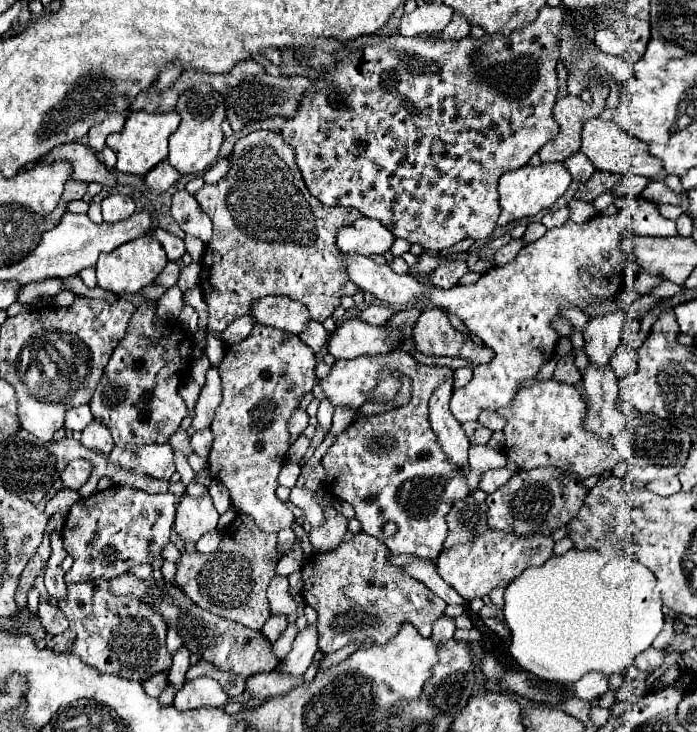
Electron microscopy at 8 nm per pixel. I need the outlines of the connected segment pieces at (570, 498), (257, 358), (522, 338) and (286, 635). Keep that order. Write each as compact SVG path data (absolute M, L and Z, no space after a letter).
M535 468L531 472L519 470L507 484L487 496L487 522L489 528L513 532L517 536L527 534L551 534L555 528L565 526L583 506L587 490L577 478L569 478L555 468Z
M255 324L243 342L227 348L219 374L223 402L211 424L215 440L209 454L209 472L227 486L237 512L253 516L261 530L279 532L289 528L295 518L275 494L277 474L289 450L287 422L299 400L315 384L315 354L299 336Z
M641 196L617 198L615 206L617 206L617 212L613 216L597 214L583 224L575 224L569 220L559 228L547 230L547 234L543 238L521 248L521 252L517 254L517 258L511 264L501 266L501 268L493 266L475 284L453 286L449 290L419 284L411 274L399 276L387 264L379 266L369 256L363 256L363 254L345 254L343 264L345 264L347 276L351 276L351 282L355 282L363 292L371 292L377 300L381 300L387 306L405 308L425 296L437 308L443 308L447 312L457 312L457 316L465 322L465 326L475 336L479 336L487 348L491 348L495 352L495 358L487 366L479 366L477 370L473 370L473 380L465 388L455 390L453 398L451 398L451 412L457 422L477 420L481 410L497 410L501 406L507 406L513 400L519 382L533 378L537 374L539 366L553 356L559 334L551 328L551 320L559 316L559 308L563 302L583 308L583 306L595 302L597 298L599 300L613 298L627 284L629 278L637 276L639 266L635 264L635 260L619 250L619 234L621 232L631 230L633 234L643 234L643 236L677 236L675 222L663 218L657 210L657 204L653 204Z
M289 624L289 626L285 628L285 632L283 632L283 634L277 638L277 642L273 644L273 652L275 652L275 656L277 656L279 660L283 660L283 658L287 656L287 652L291 650L291 644L293 644L297 632L299 632L299 628L297 628L295 624Z

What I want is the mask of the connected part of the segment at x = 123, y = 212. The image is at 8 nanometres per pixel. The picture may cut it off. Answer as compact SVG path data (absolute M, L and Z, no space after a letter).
M111 194L107 196L103 202L103 220L105 222L121 222L125 218L129 218L133 212L135 212L135 204L129 196L123 196L123 194Z

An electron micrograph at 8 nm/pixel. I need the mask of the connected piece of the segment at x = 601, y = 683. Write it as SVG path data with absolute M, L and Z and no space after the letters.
M589 672L585 674L575 686L573 686L575 694L581 698L581 700L587 700L587 702L595 702L599 700L605 692L609 692L609 676L603 674L603 672Z

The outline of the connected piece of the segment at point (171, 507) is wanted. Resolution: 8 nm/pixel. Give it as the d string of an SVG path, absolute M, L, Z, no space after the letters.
M111 486L103 492L95 492L89 498L79 498L65 520L63 526L63 542L69 556L73 556L73 568L65 574L65 582L87 582L95 578L115 578L125 574L131 566L137 564L151 564L163 550L163 546L169 542L171 536L171 524L175 518L175 508L179 504L179 498L173 494L147 494L143 490L137 490L133 486Z

